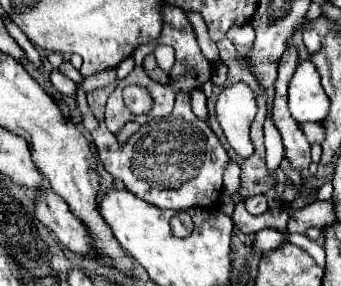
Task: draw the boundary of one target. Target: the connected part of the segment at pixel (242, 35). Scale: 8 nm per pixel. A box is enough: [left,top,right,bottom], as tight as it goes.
[227,25,255,45]

